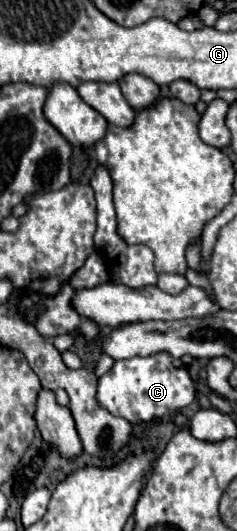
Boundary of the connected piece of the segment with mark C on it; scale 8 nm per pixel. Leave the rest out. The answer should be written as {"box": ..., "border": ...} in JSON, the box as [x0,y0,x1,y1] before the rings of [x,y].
{"box":[98,353,196,423],"border":[[[156,353],[150,357],[132,357],[116,361],[114,367],[98,379],[98,401],[116,417],[124,417],[130,423],[152,421],[168,413],[176,413],[190,405],[196,397],[194,381],[180,359],[172,359],[168,353]]]}

